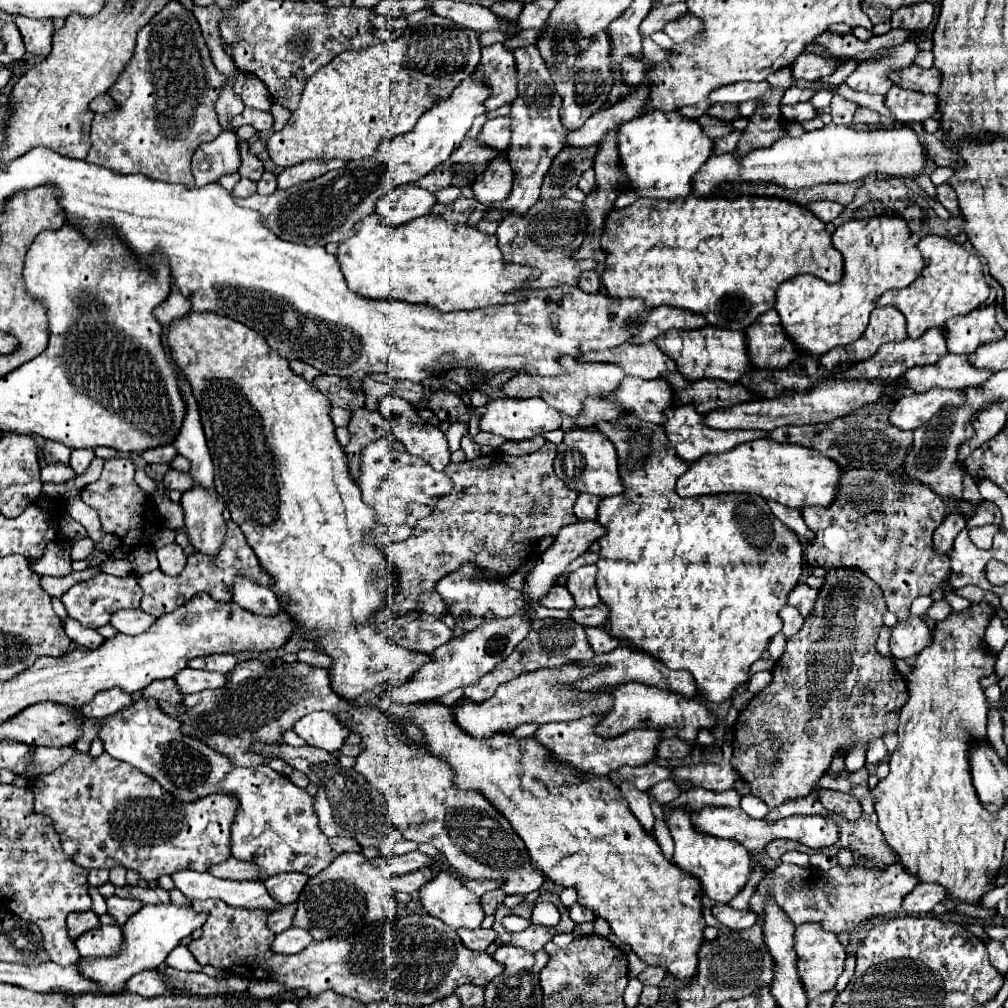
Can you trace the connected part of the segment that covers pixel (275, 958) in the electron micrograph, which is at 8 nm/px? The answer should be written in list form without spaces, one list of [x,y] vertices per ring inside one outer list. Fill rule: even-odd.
[[[198,900],[198,910],[210,910],[210,918],[206,918],[206,926],[202,926],[202,936],[188,944],[188,950],[194,954],[198,964],[210,964],[214,968],[226,970],[228,974],[246,978],[246,980],[270,980],[278,982],[288,990],[304,988],[308,994],[322,994],[326,990],[334,990],[338,994],[356,998],[364,1004],[390,998],[398,1004],[416,1004],[424,1006],[454,994],[454,990],[462,984],[486,986],[494,976],[502,974],[502,966],[486,952],[472,952],[462,946],[456,930],[442,924],[438,918],[430,914],[406,914],[386,918],[376,924],[368,934],[358,934],[350,938],[326,938],[322,942],[312,942],[306,950],[298,954],[274,954],[270,950],[270,942],[274,942],[274,932],[266,926],[268,910],[242,910],[226,906],[222,900]]]

